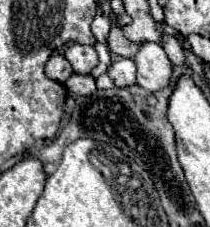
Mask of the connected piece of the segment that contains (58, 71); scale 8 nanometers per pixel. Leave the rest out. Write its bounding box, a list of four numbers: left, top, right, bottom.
[45,54,73,84]

